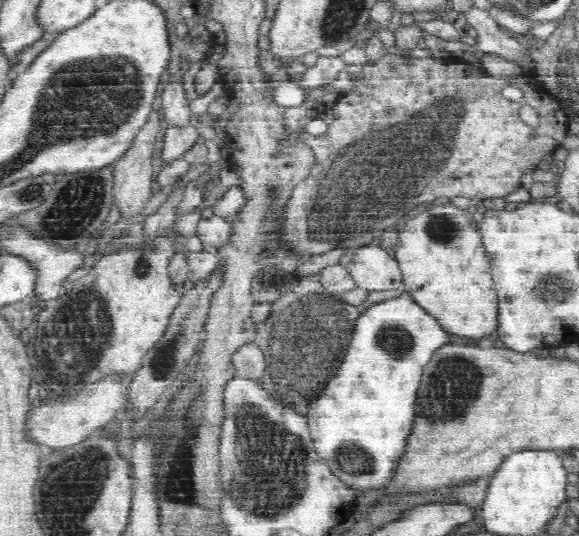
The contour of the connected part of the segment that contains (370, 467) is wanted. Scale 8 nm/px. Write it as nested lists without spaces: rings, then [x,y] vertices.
[[[398,294],[396,298],[387,299],[374,304],[367,309],[361,311],[361,315],[357,317],[356,324],[354,325],[354,336],[350,338],[350,346],[348,346],[348,354],[344,356],[342,360],[342,366],[338,370],[338,374],[332,378],[330,382],[330,388],[326,388],[318,400],[314,399],[310,410],[308,410],[307,422],[312,432],[312,442],[314,442],[314,448],[316,452],[320,452],[320,458],[326,461],[326,465],[331,469],[331,472],[336,477],[340,478],[344,484],[357,489],[379,489],[388,482],[392,476],[394,476],[394,468],[396,468],[396,458],[400,457],[400,450],[405,448],[405,441],[408,440],[408,434],[412,432],[412,404],[416,404],[416,388],[420,386],[420,380],[423,376],[423,369],[429,364],[433,358],[436,350],[442,348],[446,344],[479,344],[473,340],[456,339],[452,334],[444,331],[438,324],[438,320],[434,316],[428,314],[424,308],[422,308],[410,295]]]

